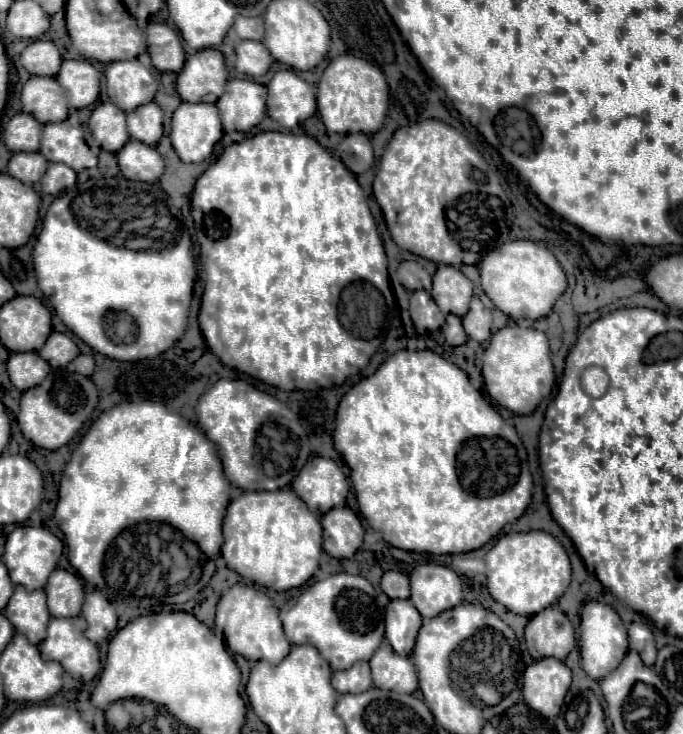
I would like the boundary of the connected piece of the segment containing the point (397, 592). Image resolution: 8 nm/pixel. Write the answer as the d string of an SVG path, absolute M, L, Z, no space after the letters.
M385 572L381 578L381 590L393 598L409 598L409 578L401 572Z

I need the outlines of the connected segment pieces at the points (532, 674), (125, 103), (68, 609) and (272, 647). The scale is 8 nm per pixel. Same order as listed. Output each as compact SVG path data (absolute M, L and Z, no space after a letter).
M555 658L529 664L523 672L523 700L545 718L557 716L571 686L571 670Z
M139 60L111 62L105 68L107 94L123 112L131 112L153 100L157 82Z
M57 568L49 576L45 592L51 616L77 616L81 612L85 594L83 594L83 584L75 574Z
M251 584L231 586L221 596L221 600L217 604L217 612L227 614L223 632L225 632L227 648L233 654L241 654L247 660L267 660L271 664L279 664L289 654L291 644L287 642L287 638L283 634L279 612L273 606L273 602L267 598L267 594L263 594L255 586L251 586Z

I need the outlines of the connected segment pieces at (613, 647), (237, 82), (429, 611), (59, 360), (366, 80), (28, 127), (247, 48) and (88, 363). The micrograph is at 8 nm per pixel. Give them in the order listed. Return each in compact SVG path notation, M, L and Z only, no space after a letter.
M589 600L581 608L581 638L579 638L579 650L581 650L581 668L591 676L593 680L603 680L609 672L621 664L623 656L629 650L627 642L627 628L623 626L619 614L615 612L613 606L599 602L599 600Z
M233 78L227 82L223 96L217 100L223 130L251 130L265 118L267 88L253 80Z
M421 564L411 572L411 602L425 618L461 604L461 580L445 566Z
M53 332L49 336L49 340L45 342L45 346L39 350L39 354L53 368L65 368L79 354L79 348L77 348L77 344L67 334Z
M341 54L329 62L317 84L317 108L329 132L373 134L383 126L389 104L389 86L383 72L363 58Z
M15 114L5 126L5 144L11 152L37 152L41 140L41 124L25 114Z
M243 40L237 46L237 64L235 68L249 76L263 76L271 68L273 58L269 50L255 40Z
M79 354L67 368L69 368L69 372L77 372L81 376L91 376L93 368L95 368L95 362L93 362L93 356Z

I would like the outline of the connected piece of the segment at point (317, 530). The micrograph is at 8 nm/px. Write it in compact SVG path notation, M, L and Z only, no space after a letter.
M277 490L277 492L243 492L239 498L231 500L225 524L223 524L223 546L221 556L231 570L235 570L241 578L265 586L269 590L291 590L299 588L313 576L319 566L321 558L321 542L323 542L323 528L313 512L305 508L305 502L291 490Z

